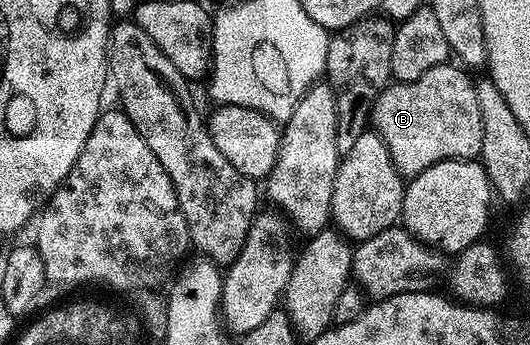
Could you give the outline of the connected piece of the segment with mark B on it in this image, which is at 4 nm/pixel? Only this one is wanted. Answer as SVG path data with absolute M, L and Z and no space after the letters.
M448 63L425 71L416 81L395 81L374 103L373 129L389 147L395 168L407 179L433 163L476 160L481 151L481 107L477 107L472 74Z

